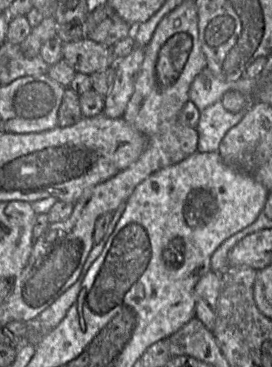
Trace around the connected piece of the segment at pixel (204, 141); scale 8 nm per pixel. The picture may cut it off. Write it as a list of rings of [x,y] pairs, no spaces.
[[[247,97],[246,108],[237,113],[227,111],[222,104],[222,100],[203,110],[196,127],[198,131],[197,150],[199,152],[218,151],[226,133],[243,119],[255,102],[254,98]]]

